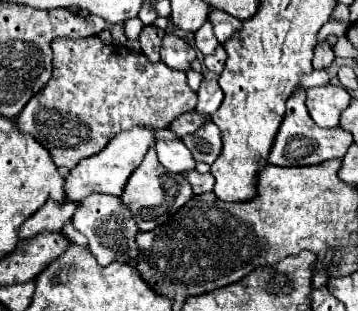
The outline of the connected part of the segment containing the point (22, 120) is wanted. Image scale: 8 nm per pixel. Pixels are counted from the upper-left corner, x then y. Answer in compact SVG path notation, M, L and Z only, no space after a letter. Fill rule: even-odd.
M90 36L82 40L72 38L56 38L52 42L54 52L54 72L50 82L26 104L20 112L16 124L20 132L34 136L52 156L58 168L72 170L80 160L98 154L110 138L116 134L130 130L134 126L154 126L164 128L174 118L184 112L194 110L196 92L190 90L186 82L186 74L180 70L168 68L164 62L152 64L144 54L130 52L126 46L104 46L100 38Z

